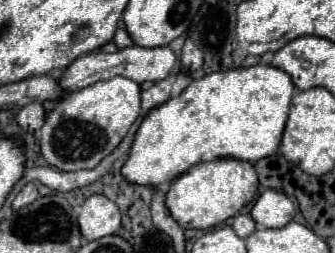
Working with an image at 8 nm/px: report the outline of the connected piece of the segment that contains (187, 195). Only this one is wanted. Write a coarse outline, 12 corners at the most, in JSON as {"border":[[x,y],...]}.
{"border":[[250,161],[196,163],[166,205],[184,229],[210,229],[256,199]]}

